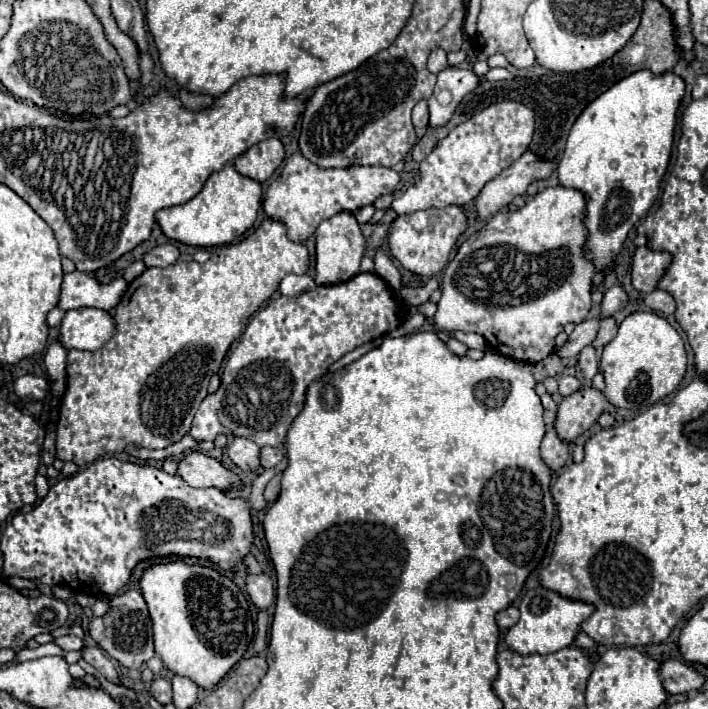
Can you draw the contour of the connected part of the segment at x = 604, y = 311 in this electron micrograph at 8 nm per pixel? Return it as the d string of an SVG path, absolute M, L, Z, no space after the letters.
M612 285L604 291L604 299L600 303L600 317L612 317L616 311L620 311L628 303L628 293L622 285Z

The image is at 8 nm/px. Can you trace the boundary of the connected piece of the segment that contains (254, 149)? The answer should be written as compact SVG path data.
M272 137L252 145L248 151L234 159L236 169L260 183L264 183L284 161L284 145L280 139Z

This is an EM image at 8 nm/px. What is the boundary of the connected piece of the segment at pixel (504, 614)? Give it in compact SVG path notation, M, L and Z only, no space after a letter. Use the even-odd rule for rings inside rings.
M510 605L504 611L498 611L496 613L496 623L498 623L500 629L510 629L512 625L516 625L518 619L520 619L520 611L514 605Z

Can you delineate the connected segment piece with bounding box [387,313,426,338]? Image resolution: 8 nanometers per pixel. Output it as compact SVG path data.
M416 313L407 318L397 329L387 333L388 336L398 338L416 332L425 322L426 318L421 313Z

